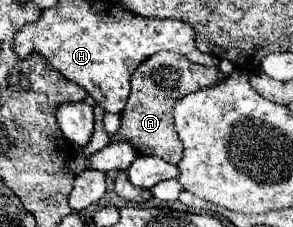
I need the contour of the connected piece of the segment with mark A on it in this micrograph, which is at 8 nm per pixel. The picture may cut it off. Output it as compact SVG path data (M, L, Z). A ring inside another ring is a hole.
M171 52L153 54L131 76L131 94L125 110L121 112L121 128L111 140L117 140L117 138L129 140L139 150L139 154L159 156L171 164L177 164L183 150L181 150L181 140L173 128L175 102L191 92L203 90L207 86L209 88L217 86L223 80L227 80L227 76L221 74L219 68L215 66L193 64L187 58L181 58Z

